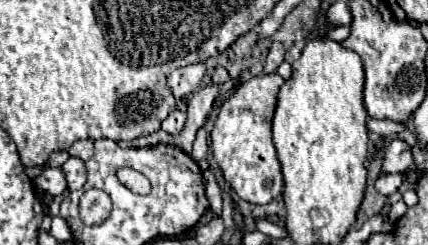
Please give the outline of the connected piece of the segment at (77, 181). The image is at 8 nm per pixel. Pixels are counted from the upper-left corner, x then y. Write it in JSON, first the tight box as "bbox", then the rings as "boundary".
{"bbox":[61,157,87,191],"boundary":[[[69,157],[69,161],[63,163],[61,169],[65,171],[69,191],[81,189],[85,185],[85,179],[87,179],[87,175],[85,175],[85,161],[81,161],[79,157]]]}

